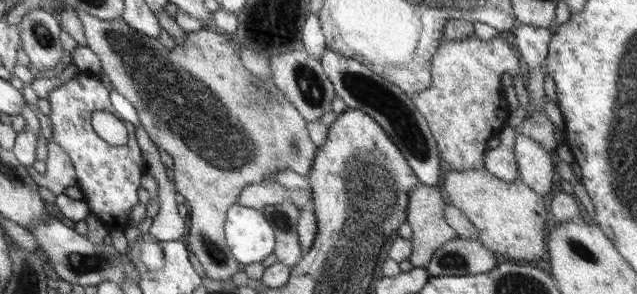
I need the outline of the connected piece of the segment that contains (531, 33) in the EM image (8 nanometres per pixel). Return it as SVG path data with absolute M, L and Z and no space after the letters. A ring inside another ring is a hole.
M516 24L511 30L515 45L529 69L540 68L545 64L551 34L547 28Z

